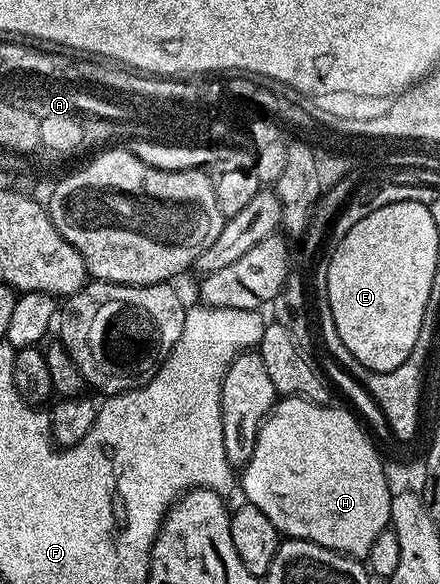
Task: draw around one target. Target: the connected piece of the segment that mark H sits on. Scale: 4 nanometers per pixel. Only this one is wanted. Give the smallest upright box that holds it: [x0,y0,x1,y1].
[241,397,392,557]

